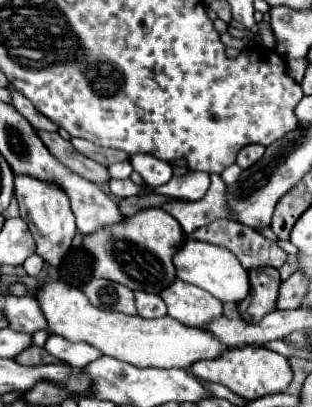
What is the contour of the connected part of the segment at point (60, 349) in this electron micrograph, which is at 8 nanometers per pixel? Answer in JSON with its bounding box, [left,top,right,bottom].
[45,335,103,367]

